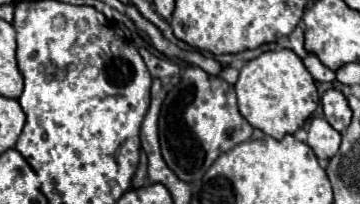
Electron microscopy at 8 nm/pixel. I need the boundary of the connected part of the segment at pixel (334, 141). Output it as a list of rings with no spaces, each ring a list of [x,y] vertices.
[[[313,116],[311,118],[311,126],[309,126],[307,144],[313,148],[313,152],[315,152],[315,156],[319,160],[329,160],[339,150],[341,134],[337,130],[333,130],[325,118]]]

